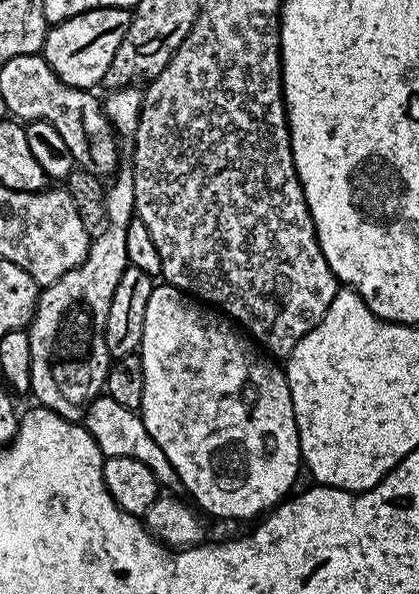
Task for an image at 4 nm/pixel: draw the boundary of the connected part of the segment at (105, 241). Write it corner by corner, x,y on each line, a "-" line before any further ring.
131,171
122,172
111,181
113,184
107,185
104,198
106,223
97,231
101,231
97,236
95,233
91,237
86,258
77,268
62,274
58,282
47,285
41,291
36,303
36,315
32,317
32,322
26,329
30,338
31,395
36,396
35,403
73,422
79,421
88,411
88,405
105,391
108,370
114,359
108,353
106,344
106,318
110,314
110,302
114,298
114,290
118,290
118,278
122,278
122,274
130,267
126,254
126,230
136,211

